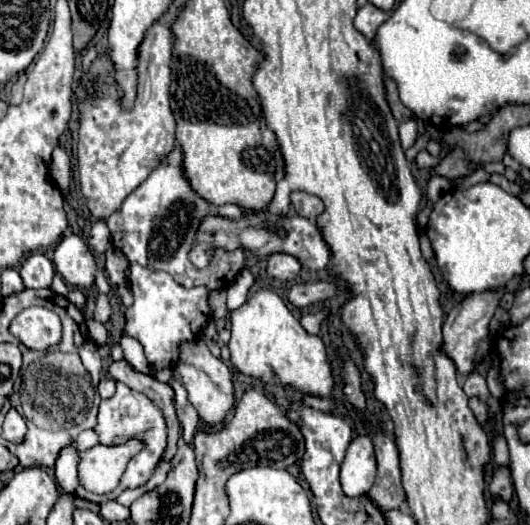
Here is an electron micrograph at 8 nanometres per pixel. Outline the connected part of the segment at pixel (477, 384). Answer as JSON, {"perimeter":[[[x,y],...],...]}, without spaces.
{"perimeter":[[[471,373],[463,385],[465,393],[471,397],[471,395],[477,395],[477,393],[489,393],[487,391],[487,385],[485,385],[485,377],[481,377],[479,373]]]}

